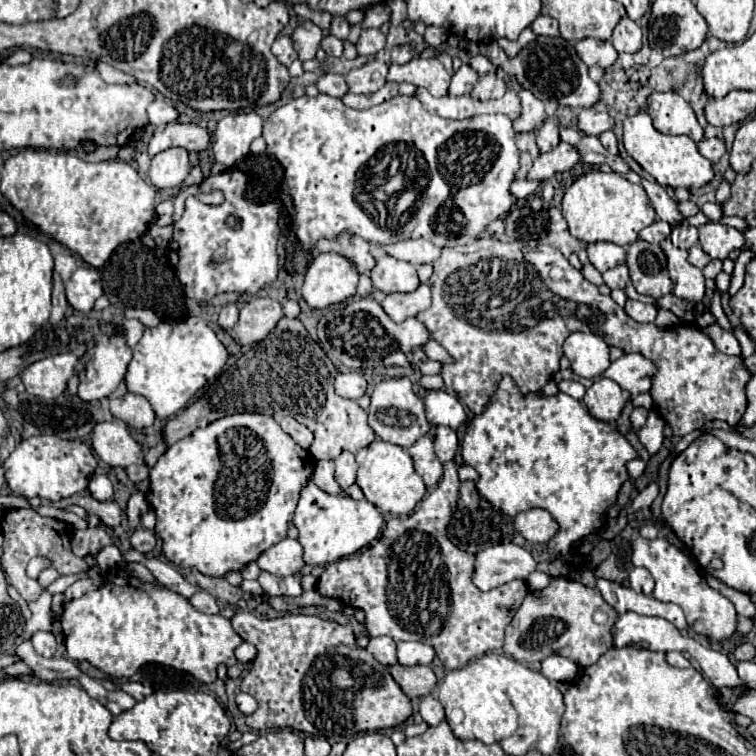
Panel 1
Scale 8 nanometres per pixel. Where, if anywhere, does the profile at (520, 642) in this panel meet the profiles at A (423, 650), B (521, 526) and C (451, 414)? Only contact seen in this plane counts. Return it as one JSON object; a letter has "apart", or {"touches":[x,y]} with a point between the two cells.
{"A":"apart","B":"apart","C":"apart"}

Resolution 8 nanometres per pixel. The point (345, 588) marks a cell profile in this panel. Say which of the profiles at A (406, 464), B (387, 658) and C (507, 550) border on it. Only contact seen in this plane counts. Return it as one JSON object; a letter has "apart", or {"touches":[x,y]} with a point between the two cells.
{"A":{"touches":[412,510]},"B":{"touches":[384,635]},"C":{"touches":[491,589]}}

